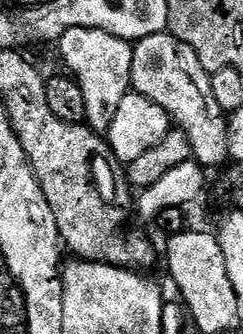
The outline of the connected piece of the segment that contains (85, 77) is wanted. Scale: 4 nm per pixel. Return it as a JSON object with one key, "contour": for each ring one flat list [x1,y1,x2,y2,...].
{"contour":[[76,27,75,30,64,32,60,47,62,47,62,58,66,61,67,68,74,73,70,73,73,81,83,93,85,125,94,132,109,131,112,120,116,116,116,110,120,108,124,96,132,90,130,72,134,46,125,42,123,38,106,34,103,30]]}

